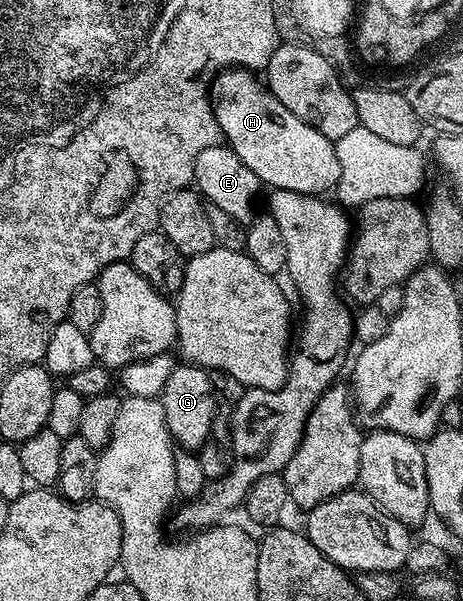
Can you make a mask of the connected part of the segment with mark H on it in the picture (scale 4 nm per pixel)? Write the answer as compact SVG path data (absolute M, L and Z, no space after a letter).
M222 70L211 83L211 98L224 141L266 187L314 196L336 187L340 168L334 143L299 116L287 112L254 71Z

